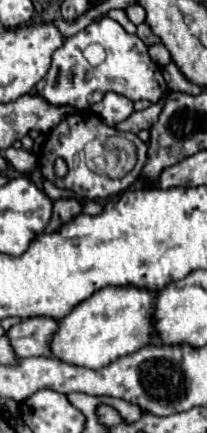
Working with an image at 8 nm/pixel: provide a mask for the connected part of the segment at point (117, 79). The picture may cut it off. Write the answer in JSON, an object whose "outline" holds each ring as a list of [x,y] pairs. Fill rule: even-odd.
{"outline":[[[101,16],[85,30],[65,38],[63,46],[55,50],[49,72],[37,84],[37,94],[55,106],[69,104],[75,110],[87,110],[89,106],[97,104],[103,98],[103,94],[109,90],[127,96],[133,102],[149,100],[151,104],[159,102],[169,92],[161,68],[149,58],[147,46],[139,40],[139,36],[125,32],[123,26],[111,20],[109,16]],[[93,42],[101,44],[107,50],[107,60],[95,68],[91,68],[89,62],[83,58],[83,50]]]}

